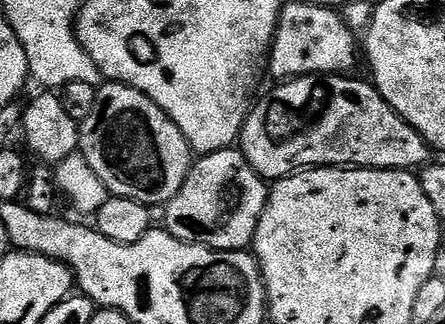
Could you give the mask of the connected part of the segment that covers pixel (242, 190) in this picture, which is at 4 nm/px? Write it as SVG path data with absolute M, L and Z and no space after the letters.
M229 149L200 155L188 170L180 192L166 204L168 212L164 227L182 241L201 243L213 251L243 251L253 246L262 209L266 209L269 190L269 184L252 168L250 161L246 161L243 151Z

